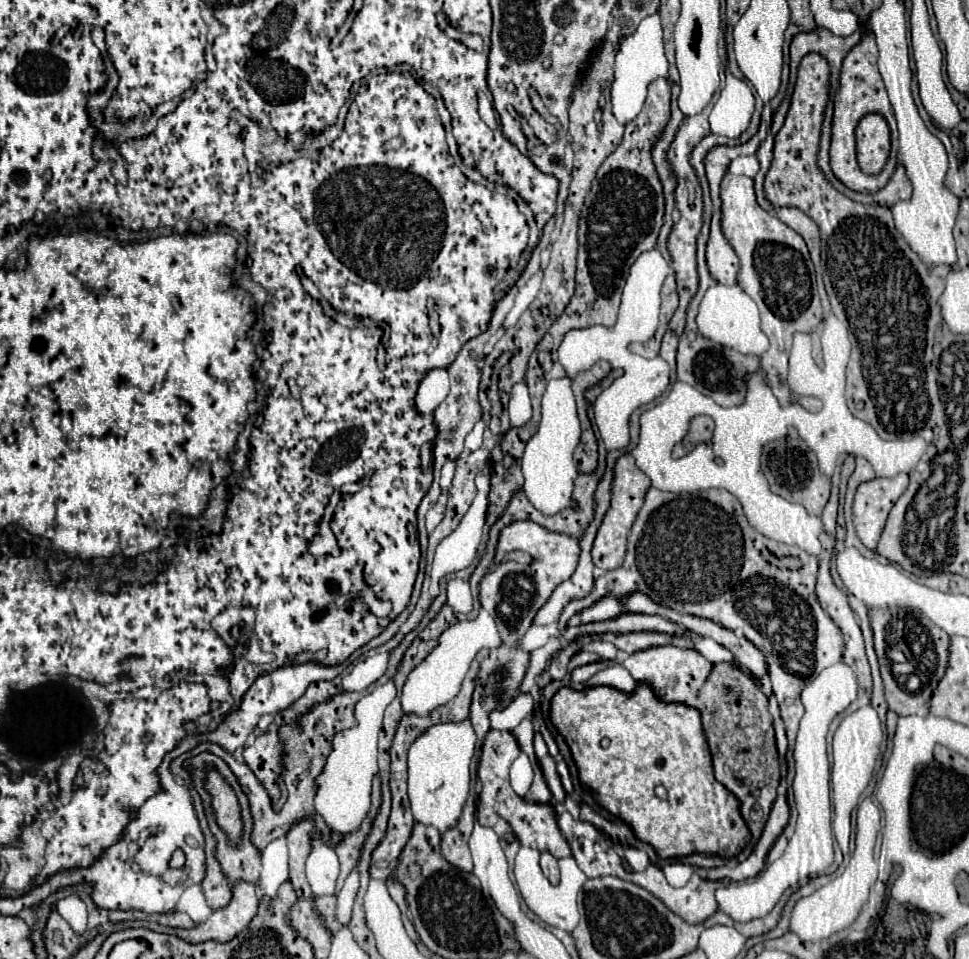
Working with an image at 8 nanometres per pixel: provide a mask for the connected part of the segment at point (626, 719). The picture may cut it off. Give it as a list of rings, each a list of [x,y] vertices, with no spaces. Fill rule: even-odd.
[[[638,685],[632,693],[622,693],[618,689],[612,689],[612,687],[592,687],[592,689],[586,689],[586,691],[574,691],[570,687],[562,687],[554,699],[552,699],[552,705],[550,705],[550,719],[554,723],[554,727],[560,731],[560,735],[564,735],[570,751],[572,751],[572,758],[578,765],[579,779],[583,785],[588,787],[592,791],[592,797],[604,807],[608,809],[612,815],[620,817],[632,831],[634,835],[652,845],[656,849],[656,853],[664,859],[670,859],[670,857],[686,857],[686,855],[692,855],[692,853],[708,853],[708,855],[724,855],[724,857],[732,857],[738,853],[738,849],[742,849],[750,837],[750,831],[738,811],[738,799],[722,785],[714,779],[714,773],[712,773],[712,757],[710,757],[710,749],[708,749],[708,743],[706,743],[706,737],[704,737],[704,731],[702,731],[702,721],[700,721],[700,713],[694,709],[694,707],[686,707],[686,705],[678,705],[678,703],[662,703],[660,699],[656,699],[654,691],[648,687],[648,685]],[[662,785],[666,789],[666,799],[658,799],[654,789]]]

